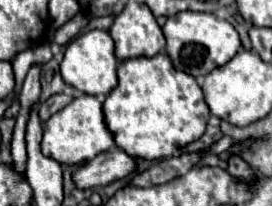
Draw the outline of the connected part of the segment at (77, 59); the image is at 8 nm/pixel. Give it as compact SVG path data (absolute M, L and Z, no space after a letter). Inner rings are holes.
M90 30L90 32L76 36L68 44L68 48L64 52L64 60L60 64L60 72L62 72L62 78L66 84L74 86L76 90L80 90L84 94L108 94L118 84L116 66L118 66L118 60L114 56L112 36L106 30Z

